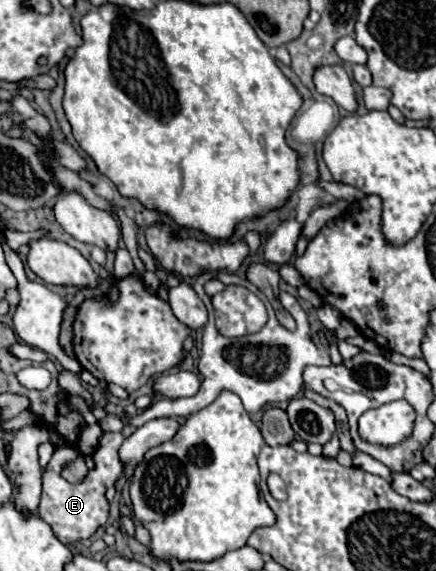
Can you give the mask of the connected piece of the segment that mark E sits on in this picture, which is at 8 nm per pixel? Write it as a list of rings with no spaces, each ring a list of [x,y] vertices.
[[[125,423],[123,431],[105,433],[99,441],[97,451],[93,453],[97,467],[93,471],[89,471],[89,475],[83,479],[83,483],[77,483],[77,485],[71,485],[61,477],[61,471],[67,467],[67,463],[73,463],[77,457],[75,449],[57,447],[57,451],[53,453],[53,459],[49,461],[47,473],[43,473],[43,493],[41,493],[41,503],[39,503],[39,517],[53,529],[55,537],[63,545],[71,545],[71,543],[89,539],[109,519],[109,501],[105,499],[105,489],[111,487],[123,475],[123,463],[119,459],[119,447],[133,431],[135,431],[135,427]]]

